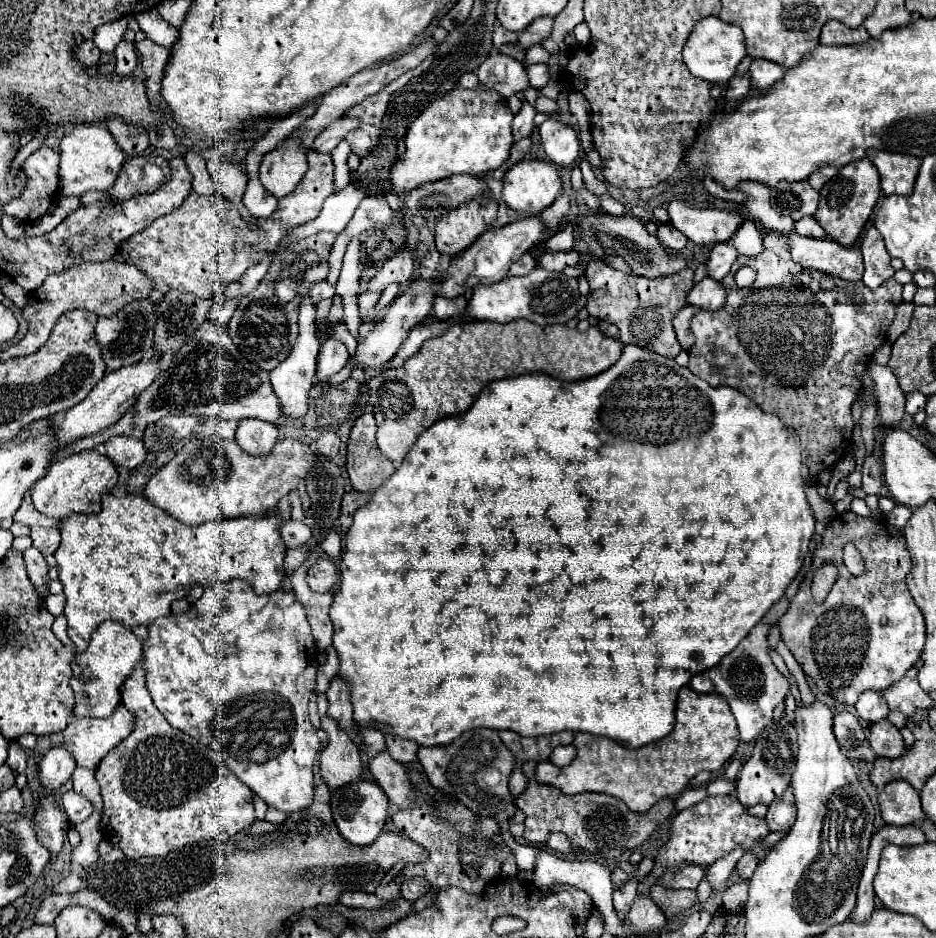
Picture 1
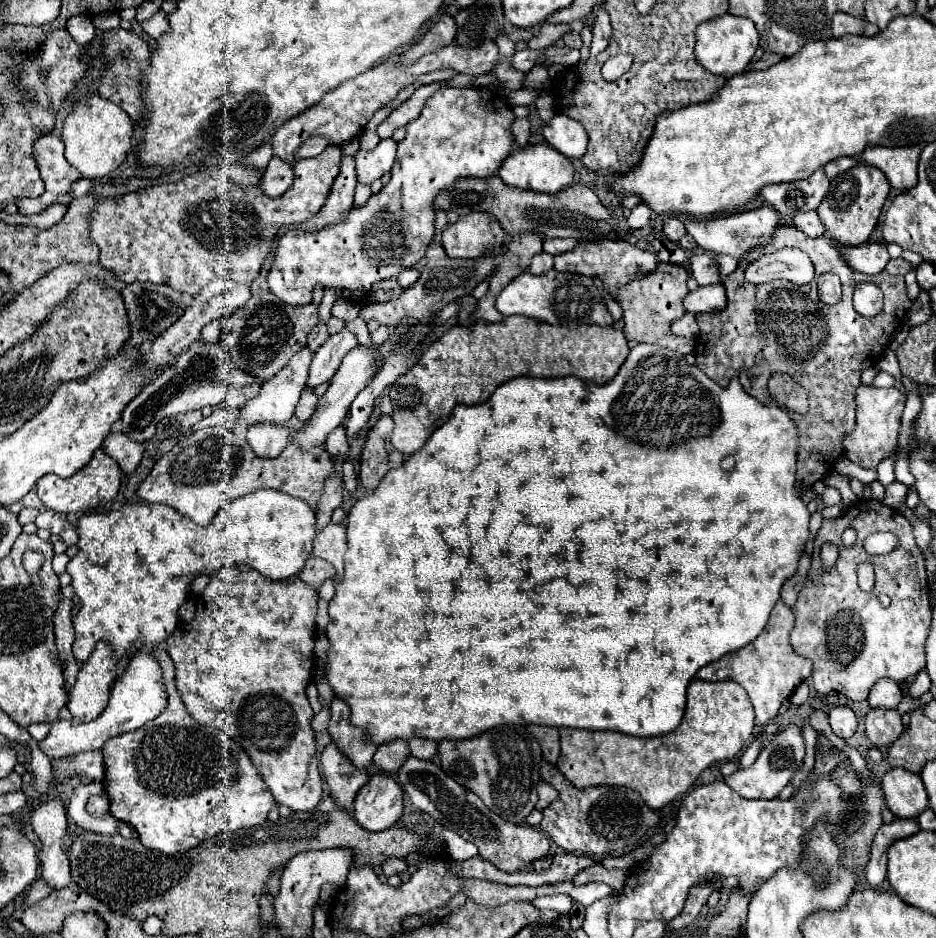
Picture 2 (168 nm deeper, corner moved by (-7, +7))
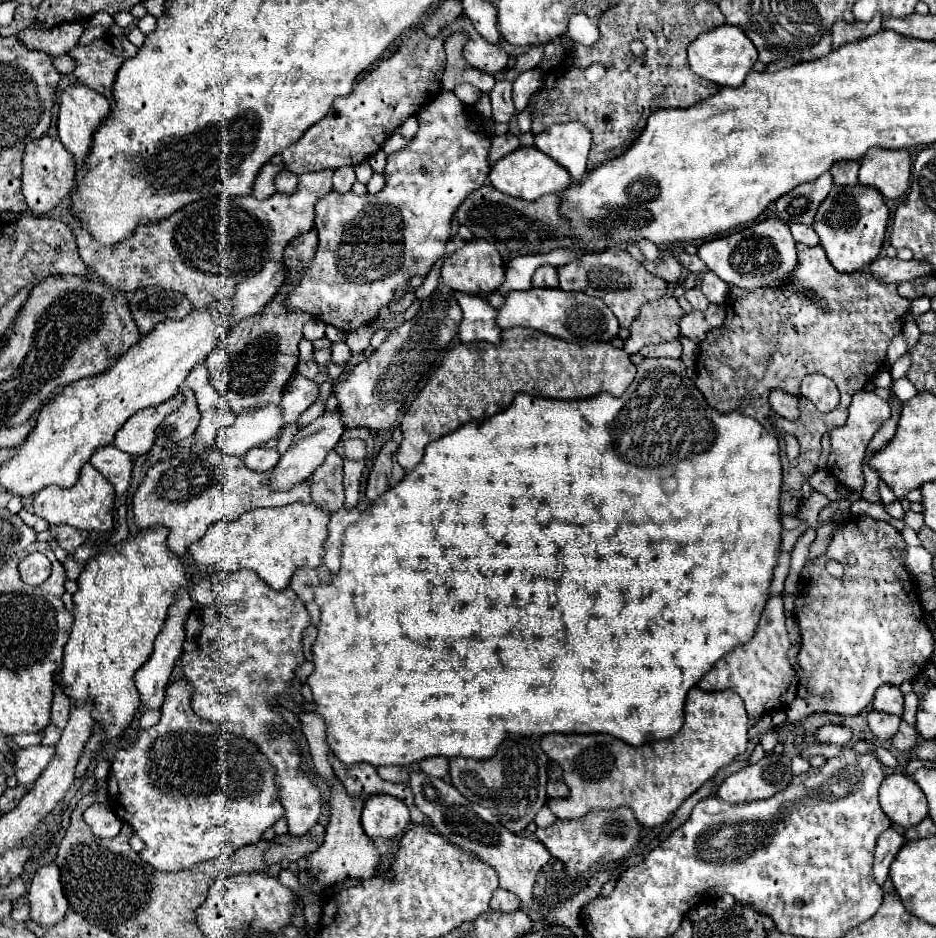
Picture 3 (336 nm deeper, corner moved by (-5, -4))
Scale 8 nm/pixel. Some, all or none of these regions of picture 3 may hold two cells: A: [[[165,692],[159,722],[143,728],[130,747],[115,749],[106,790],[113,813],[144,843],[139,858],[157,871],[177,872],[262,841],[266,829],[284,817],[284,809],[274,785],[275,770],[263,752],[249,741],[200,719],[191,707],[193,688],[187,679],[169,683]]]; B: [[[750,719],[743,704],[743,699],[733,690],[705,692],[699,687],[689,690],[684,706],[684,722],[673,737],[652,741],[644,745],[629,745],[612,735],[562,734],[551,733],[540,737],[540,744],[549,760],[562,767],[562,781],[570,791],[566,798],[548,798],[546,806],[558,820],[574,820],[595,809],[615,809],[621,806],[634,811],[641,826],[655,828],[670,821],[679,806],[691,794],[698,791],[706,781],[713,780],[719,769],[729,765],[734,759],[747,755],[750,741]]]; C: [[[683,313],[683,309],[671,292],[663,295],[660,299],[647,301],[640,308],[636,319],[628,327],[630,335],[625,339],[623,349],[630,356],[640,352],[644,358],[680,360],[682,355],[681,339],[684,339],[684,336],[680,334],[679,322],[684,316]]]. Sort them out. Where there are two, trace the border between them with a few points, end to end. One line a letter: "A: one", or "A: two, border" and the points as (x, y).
A: one
B: one
C: two, border (679, 334), (671, 340), (647, 344), (640, 351)

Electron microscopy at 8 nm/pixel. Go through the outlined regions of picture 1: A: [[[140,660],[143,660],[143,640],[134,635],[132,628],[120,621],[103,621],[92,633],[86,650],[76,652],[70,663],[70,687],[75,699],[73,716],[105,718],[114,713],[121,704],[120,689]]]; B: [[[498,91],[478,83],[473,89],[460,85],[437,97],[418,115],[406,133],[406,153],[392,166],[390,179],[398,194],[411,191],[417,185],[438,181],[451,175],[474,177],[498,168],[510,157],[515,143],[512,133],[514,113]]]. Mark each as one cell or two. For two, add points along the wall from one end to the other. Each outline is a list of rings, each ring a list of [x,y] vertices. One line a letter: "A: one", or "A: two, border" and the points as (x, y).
A: one
B: one

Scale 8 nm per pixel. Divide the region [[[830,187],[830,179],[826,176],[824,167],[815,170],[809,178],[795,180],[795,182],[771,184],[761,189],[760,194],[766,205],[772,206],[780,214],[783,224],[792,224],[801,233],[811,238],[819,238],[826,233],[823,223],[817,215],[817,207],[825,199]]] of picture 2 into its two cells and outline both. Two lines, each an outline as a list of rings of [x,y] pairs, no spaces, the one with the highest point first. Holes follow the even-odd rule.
[[[824,167],[815,170],[809,178],[795,182],[771,184],[761,189],[766,205],[780,214],[783,224],[791,224],[798,212],[817,211],[830,187]]]
[[[816,211],[798,212],[792,219],[792,226],[795,226],[801,233],[811,238],[819,238],[826,233],[823,223],[819,220]]]

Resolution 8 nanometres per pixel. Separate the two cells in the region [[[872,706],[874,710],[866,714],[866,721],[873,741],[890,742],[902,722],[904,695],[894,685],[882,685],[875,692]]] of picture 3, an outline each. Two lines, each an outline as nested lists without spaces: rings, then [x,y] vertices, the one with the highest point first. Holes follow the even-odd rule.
[[[882,685],[875,692],[872,706],[874,710],[902,716],[904,713],[904,695],[894,685]]]
[[[877,710],[869,711],[866,714],[868,729],[870,729],[873,741],[877,743],[890,742],[891,738],[897,733],[901,720],[902,716]]]

